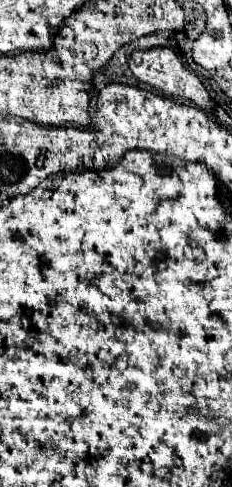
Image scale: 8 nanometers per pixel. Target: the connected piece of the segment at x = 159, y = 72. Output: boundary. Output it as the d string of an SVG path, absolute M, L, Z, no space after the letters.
M182 30L172 31L157 31L154 34L150 34L146 37L142 38L158 38L158 40L154 40L154 42L148 42L148 50L141 50L147 48L138 48L132 56L130 56L130 60L128 60L128 66L130 66L130 71L140 82L144 82L144 84L148 84L148 86L154 86L154 88L158 88L158 90L162 90L162 92L166 92L166 96L170 96L170 98L180 98L180 100L186 100L186 102L192 102L192 104L196 104L200 110L204 110L204 112L210 112L212 108L214 108L214 102L212 102L212 98L208 96L208 92L206 92L206 88L204 88L204 84L192 74L192 72L188 72L184 66L182 66L182 62L180 62L180 58L178 58L178 54L172 50L172 48L166 48L166 46L170 47L180 47L175 39L175 33L178 32L181 34L187 42L193 45L201 34L182 34Z

